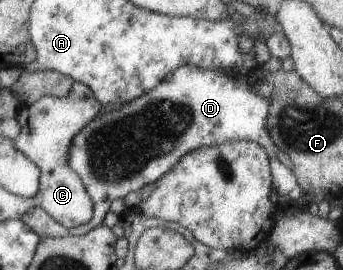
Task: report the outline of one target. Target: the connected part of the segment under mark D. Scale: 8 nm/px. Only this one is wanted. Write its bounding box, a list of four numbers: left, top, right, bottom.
[20,65,301,238]

